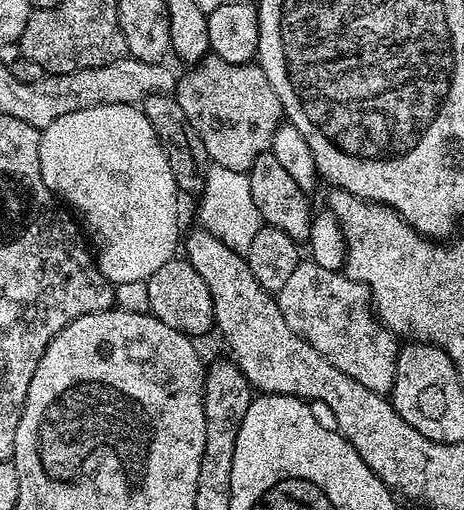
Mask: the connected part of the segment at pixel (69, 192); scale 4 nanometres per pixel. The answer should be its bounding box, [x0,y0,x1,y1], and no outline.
[40,103,182,285]

